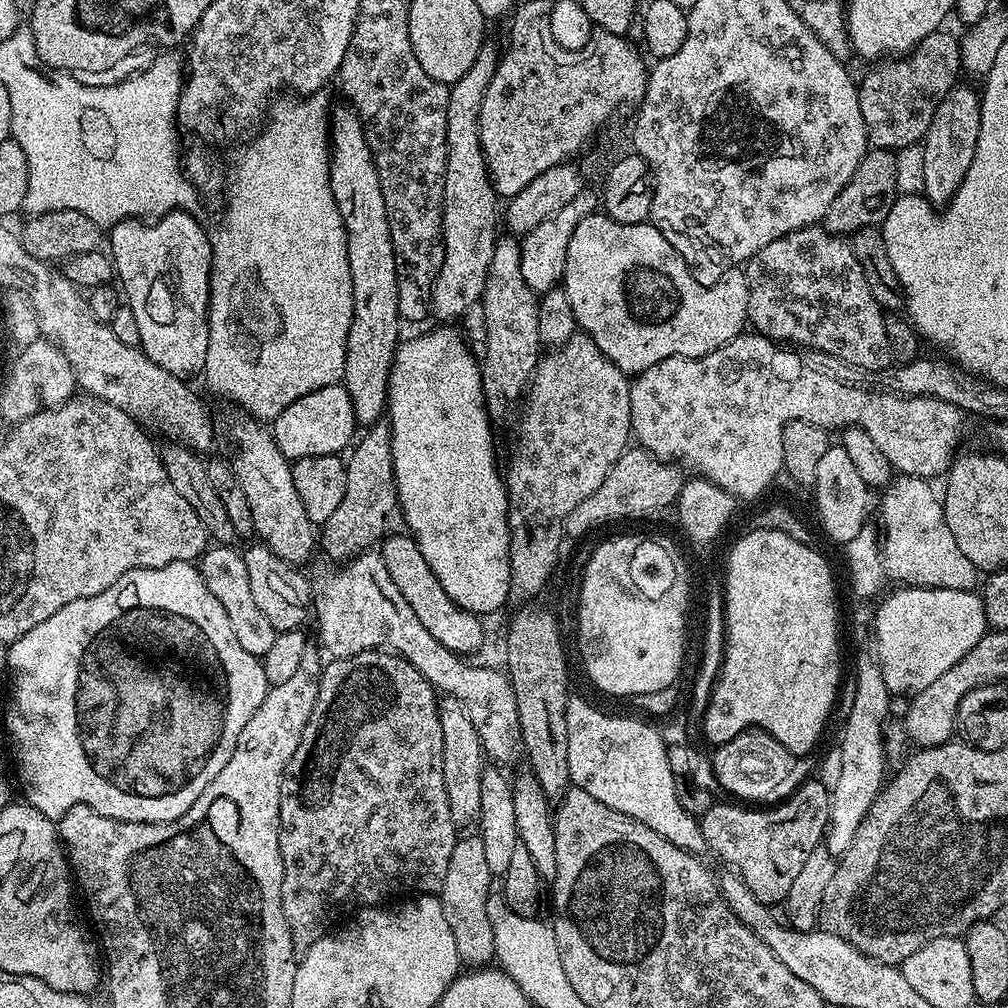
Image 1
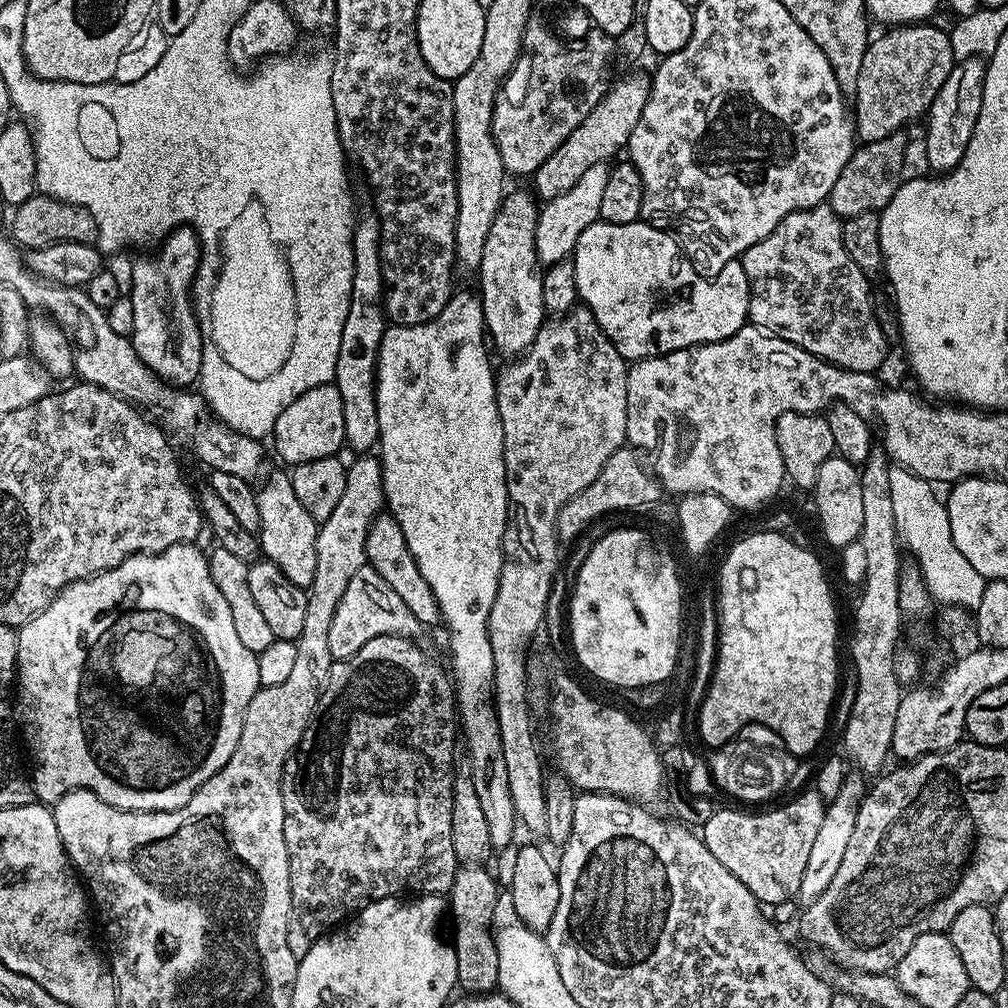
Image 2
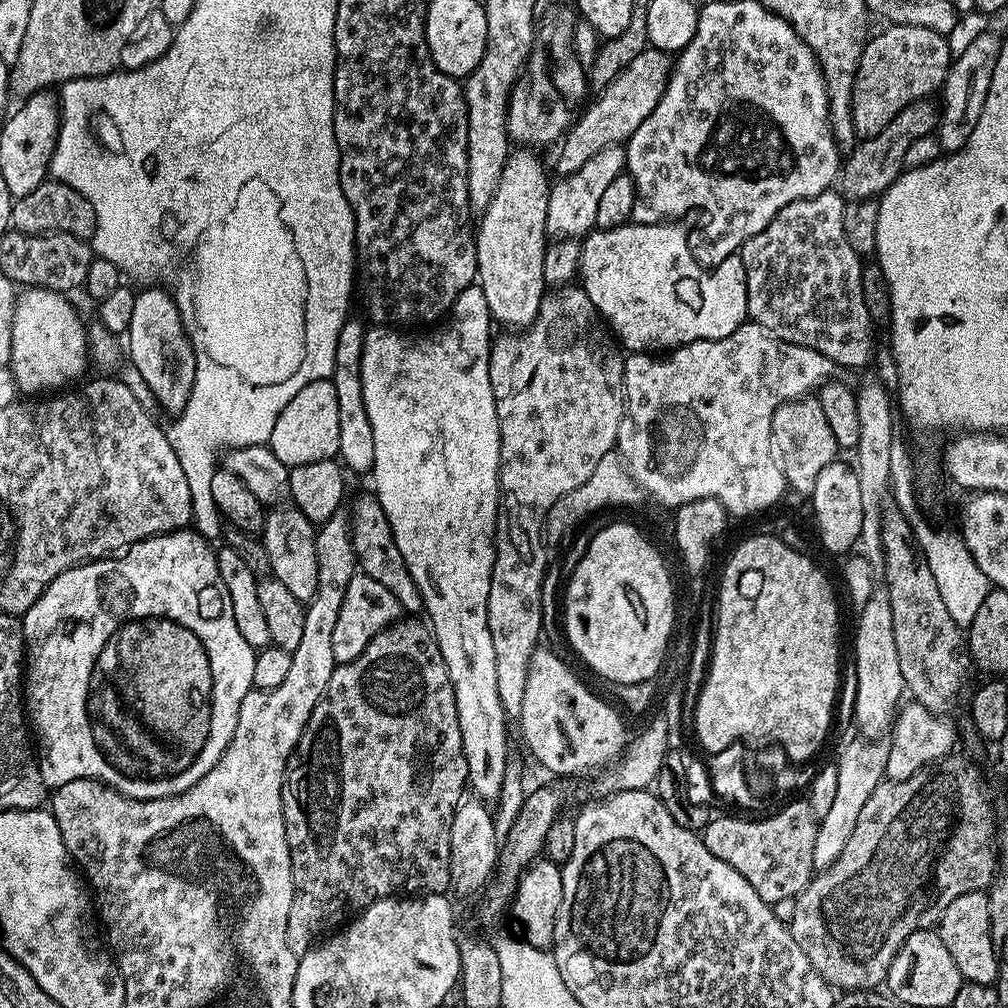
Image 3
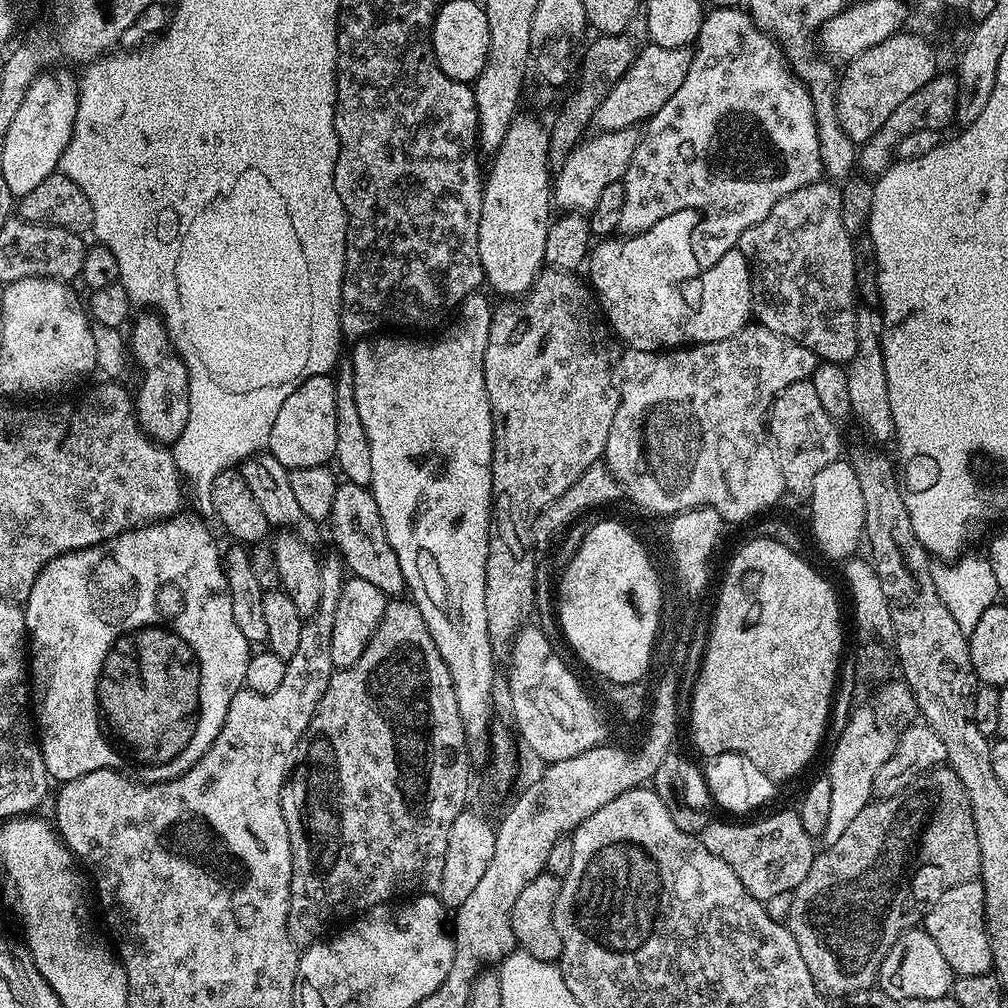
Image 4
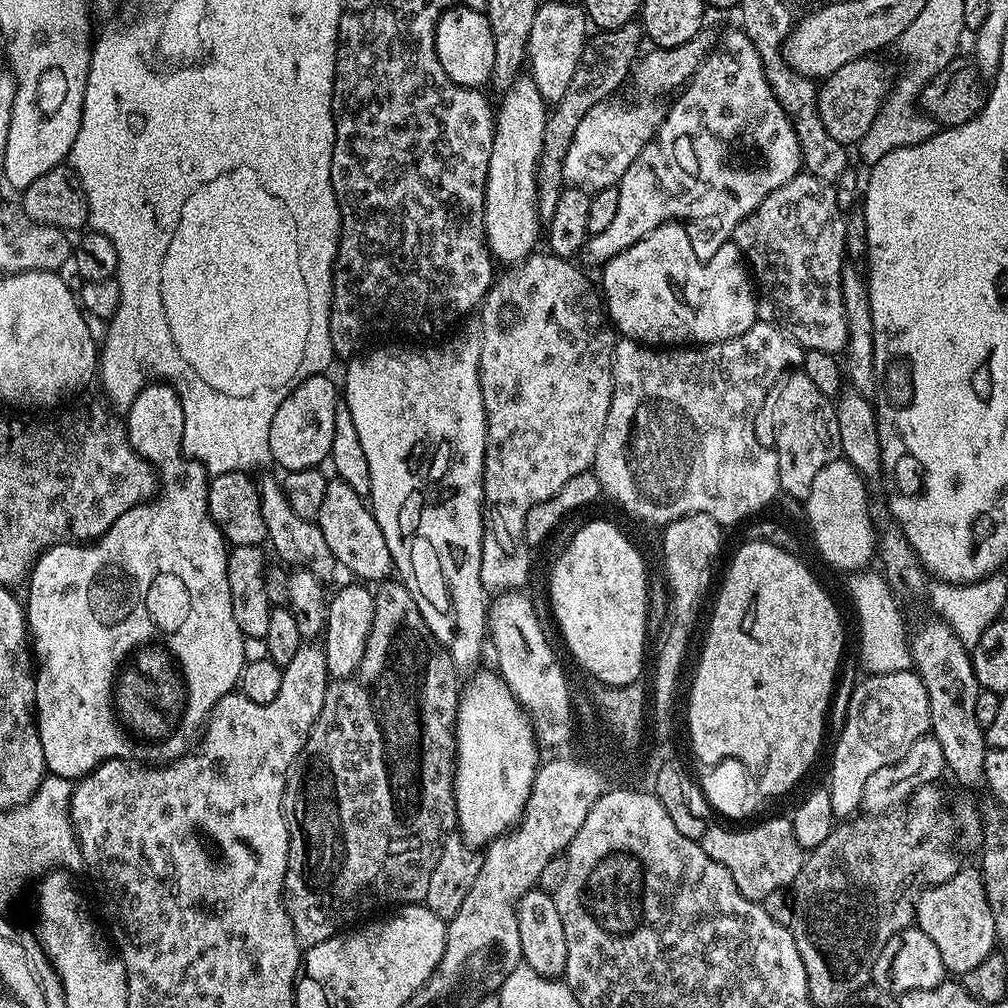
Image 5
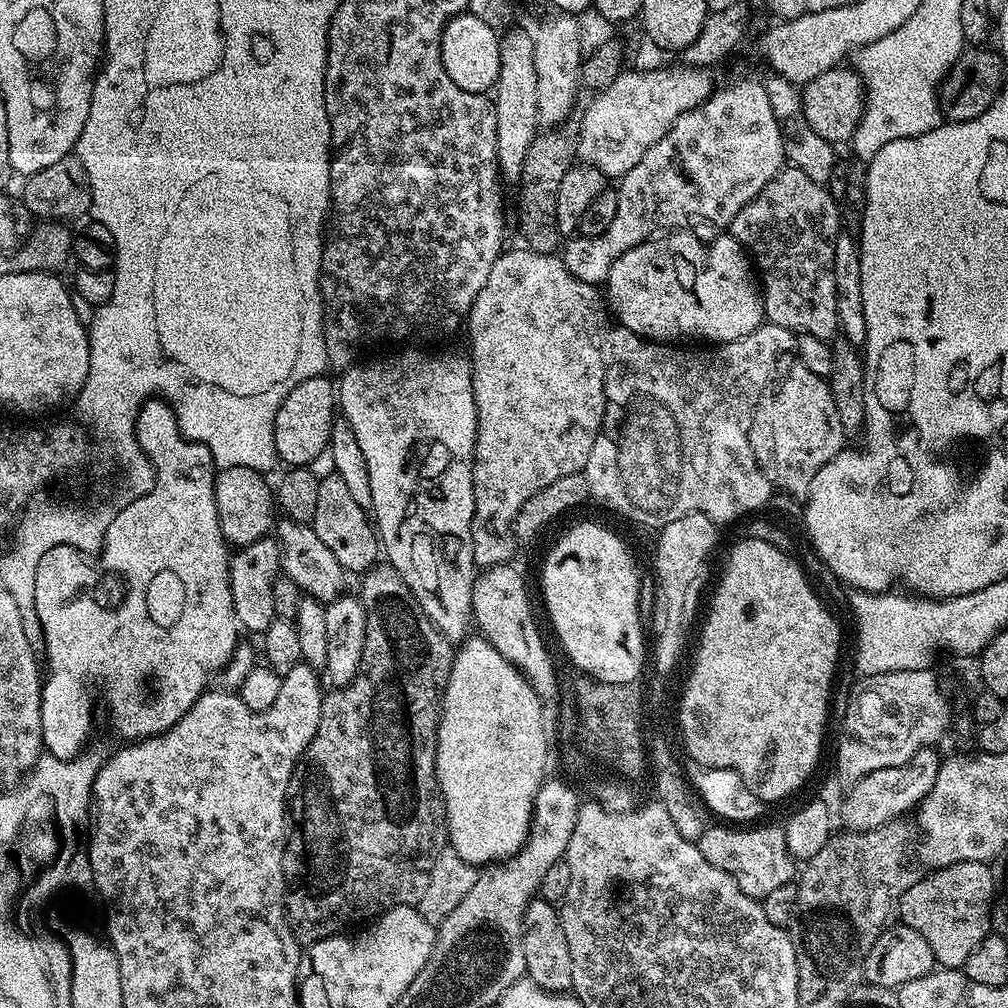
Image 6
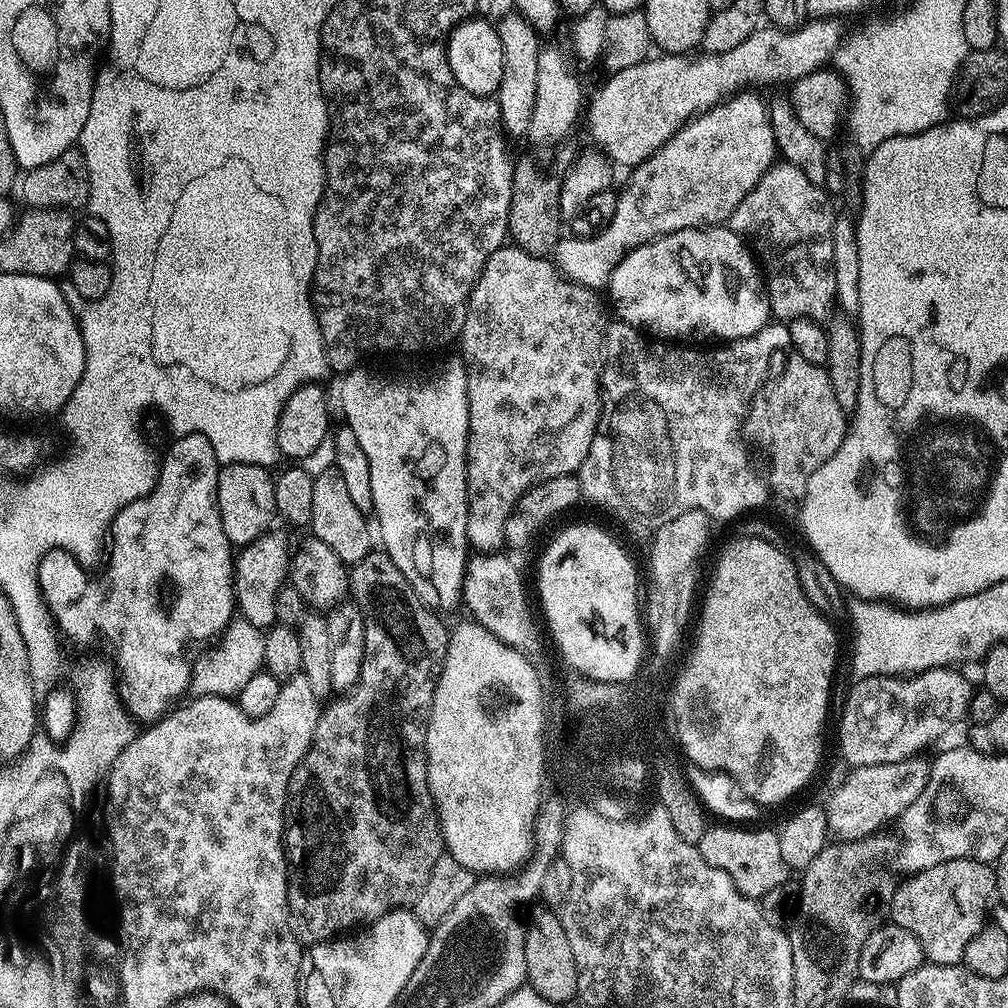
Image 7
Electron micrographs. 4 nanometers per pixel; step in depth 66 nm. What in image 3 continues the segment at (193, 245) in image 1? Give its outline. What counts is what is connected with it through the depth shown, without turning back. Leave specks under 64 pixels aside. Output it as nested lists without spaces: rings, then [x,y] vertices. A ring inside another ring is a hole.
[[[148,286],[136,292],[134,314],[130,317],[126,339],[127,359],[128,356],[132,359],[141,382],[173,418],[179,417],[194,390],[196,355],[171,291],[160,286]]]

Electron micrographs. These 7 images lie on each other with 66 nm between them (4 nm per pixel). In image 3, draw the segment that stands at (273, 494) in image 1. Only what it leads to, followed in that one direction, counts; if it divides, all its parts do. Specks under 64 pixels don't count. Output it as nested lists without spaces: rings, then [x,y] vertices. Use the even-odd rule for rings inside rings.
[[[276,506],[265,515],[262,539],[266,558],[270,558],[269,573],[293,591],[294,598],[310,601],[318,590],[317,529],[295,506]]]

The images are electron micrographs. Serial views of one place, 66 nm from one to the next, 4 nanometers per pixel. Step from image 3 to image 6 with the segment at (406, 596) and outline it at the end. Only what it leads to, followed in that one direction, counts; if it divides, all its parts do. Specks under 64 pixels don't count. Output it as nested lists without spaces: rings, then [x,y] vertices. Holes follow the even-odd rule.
[[[329,471],[320,476],[318,486],[318,506],[314,510],[312,519],[312,529],[322,538],[322,543],[333,552],[334,558],[345,570],[345,573],[363,574],[377,563],[382,552],[382,545],[378,539],[378,533],[366,517],[366,510],[354,502],[354,497],[350,495],[350,489],[338,478],[338,474]]]

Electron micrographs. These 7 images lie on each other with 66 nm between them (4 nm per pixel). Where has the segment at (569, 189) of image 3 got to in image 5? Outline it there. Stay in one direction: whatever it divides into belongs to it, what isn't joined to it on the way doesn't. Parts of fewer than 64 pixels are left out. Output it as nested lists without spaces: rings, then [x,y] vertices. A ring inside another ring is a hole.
[[[605,102],[594,106],[582,122],[578,125],[578,130],[574,133],[573,142],[570,143],[570,150],[566,153],[564,166],[565,181],[571,187],[582,188],[591,194],[619,185],[622,174],[630,170],[630,162],[642,154],[642,150],[652,141],[652,135],[656,133],[662,119],[661,109],[656,109],[652,102],[636,102],[640,104],[614,104],[615,102]]]

